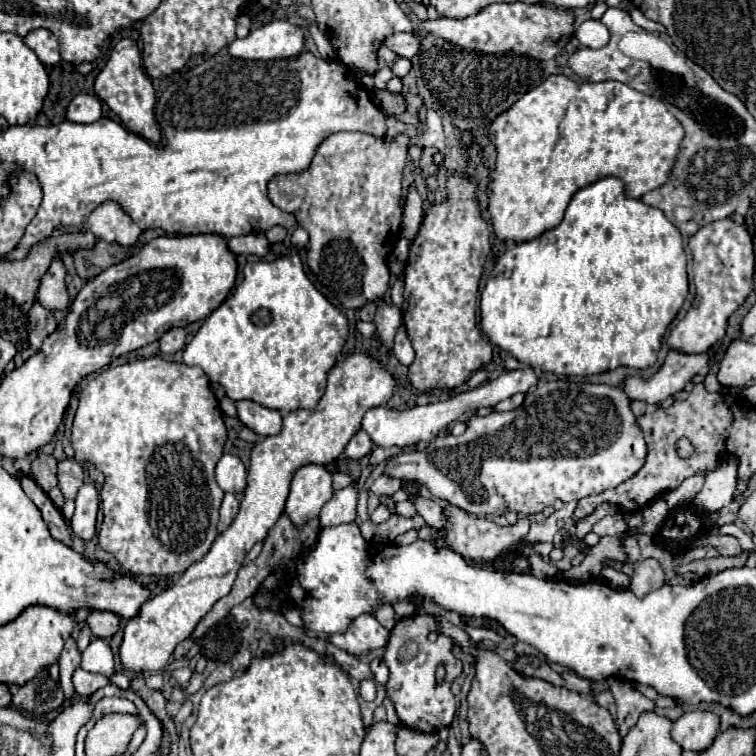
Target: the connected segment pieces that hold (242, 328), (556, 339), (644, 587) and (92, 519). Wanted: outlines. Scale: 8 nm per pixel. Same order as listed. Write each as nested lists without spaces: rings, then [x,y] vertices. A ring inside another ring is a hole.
[[[298,254],[274,262],[248,262],[246,278],[198,328],[196,336],[184,348],[182,360],[188,366],[200,366],[204,374],[218,382],[230,400],[252,400],[272,410],[314,408],[324,394],[326,376],[348,339],[348,320],[338,312],[302,272]]]
[[[602,178],[574,194],[574,198],[570,200],[570,204],[566,208],[564,220],[556,228],[546,230],[542,236],[538,236],[530,242],[514,244],[510,250],[504,252],[504,256],[496,262],[492,278],[488,280],[488,284],[480,296],[480,316],[482,316],[480,326],[492,344],[496,344],[498,348],[512,354],[518,362],[524,362],[536,370],[542,370],[542,372],[552,372],[556,376],[592,376],[592,374],[600,374],[606,370],[616,370],[618,366],[650,368],[658,360],[662,336],[664,336],[666,328],[670,326],[670,322],[676,318],[678,310],[682,308],[686,294],[688,294],[686,254],[684,254],[682,236],[680,236],[678,228],[664,216],[662,210],[646,206],[642,200],[626,198],[624,184],[618,178]]]
[[[646,559],[636,565],[629,589],[638,598],[644,598],[648,592],[658,590],[662,586],[664,586],[664,570],[656,560]]]
[[[84,484],[78,490],[76,496],[76,510],[74,516],[70,518],[70,528],[72,534],[82,538],[82,540],[90,540],[96,534],[96,516],[98,516],[98,490],[94,484]]]

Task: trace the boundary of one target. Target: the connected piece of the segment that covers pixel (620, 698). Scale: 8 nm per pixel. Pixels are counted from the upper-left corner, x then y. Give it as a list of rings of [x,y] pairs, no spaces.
[[[610,678],[610,692],[616,698],[616,714],[618,714],[618,730],[620,736],[626,736],[626,732],[636,724],[638,716],[642,712],[654,710],[654,702],[632,688],[628,680]]]

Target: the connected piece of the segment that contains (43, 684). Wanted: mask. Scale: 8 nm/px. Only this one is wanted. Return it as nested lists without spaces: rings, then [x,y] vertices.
[[[52,664],[52,666],[44,668],[42,672],[36,674],[34,680],[26,682],[24,686],[10,686],[8,690],[12,694],[12,704],[20,710],[26,710],[26,712],[34,714],[34,716],[44,716],[44,714],[60,708],[62,702],[64,702],[64,694],[62,694],[60,680],[58,680],[58,664]]]

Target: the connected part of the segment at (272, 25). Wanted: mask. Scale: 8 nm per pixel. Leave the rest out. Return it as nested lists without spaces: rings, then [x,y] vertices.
[[[272,20],[256,30],[250,30],[246,38],[236,38],[228,52],[244,60],[276,60],[294,58],[304,50],[304,34],[296,24],[288,20]]]

